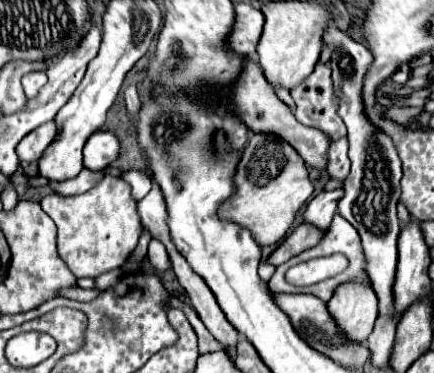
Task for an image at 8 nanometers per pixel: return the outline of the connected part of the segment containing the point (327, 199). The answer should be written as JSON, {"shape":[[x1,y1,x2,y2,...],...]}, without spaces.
{"shape":[[337,188,333,192,317,194,303,212,303,224,313,226,317,230,327,230,337,212,337,202,341,196,343,196,341,188]]}

